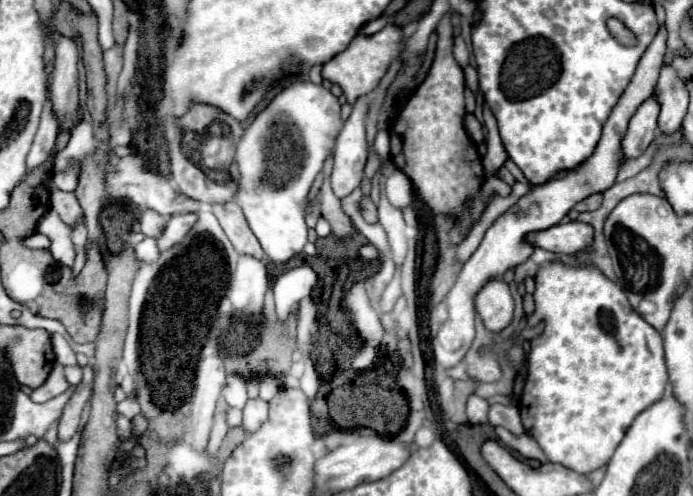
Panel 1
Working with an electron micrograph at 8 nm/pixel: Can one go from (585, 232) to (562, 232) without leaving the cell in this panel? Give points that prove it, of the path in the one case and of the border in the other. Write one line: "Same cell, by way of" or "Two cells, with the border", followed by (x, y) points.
Same cell, by way of (581, 227)

